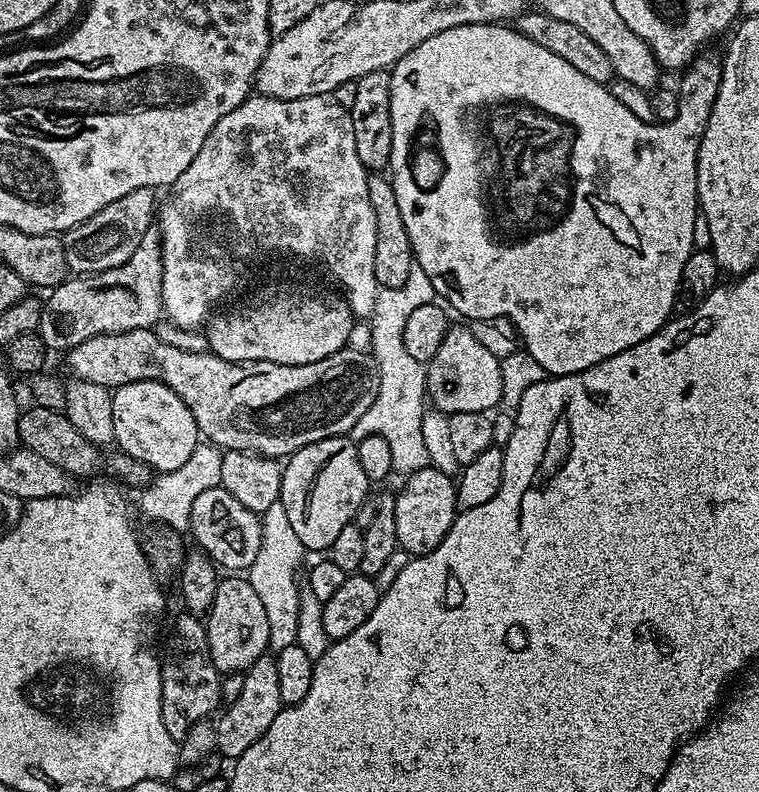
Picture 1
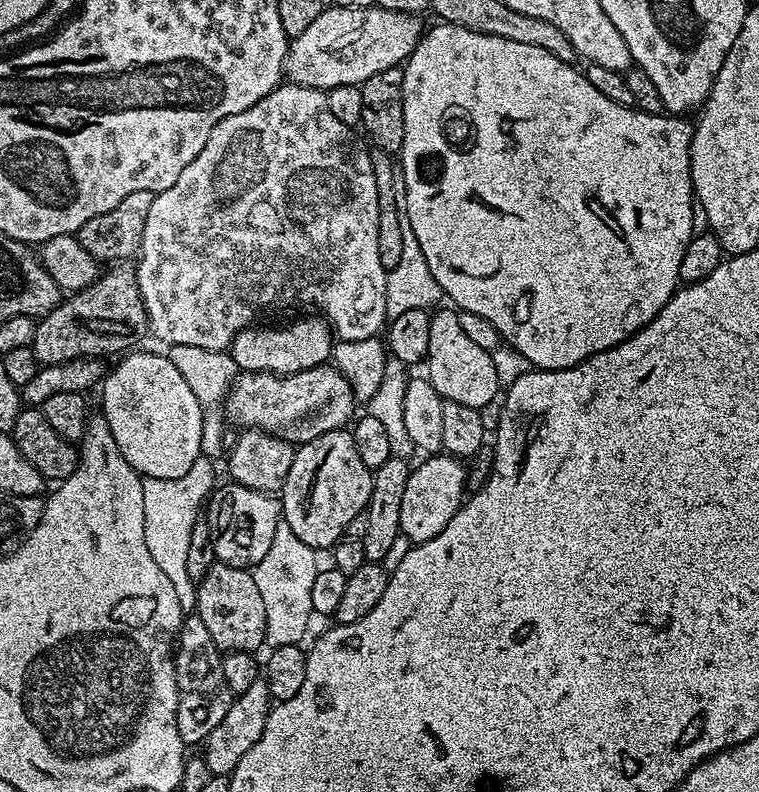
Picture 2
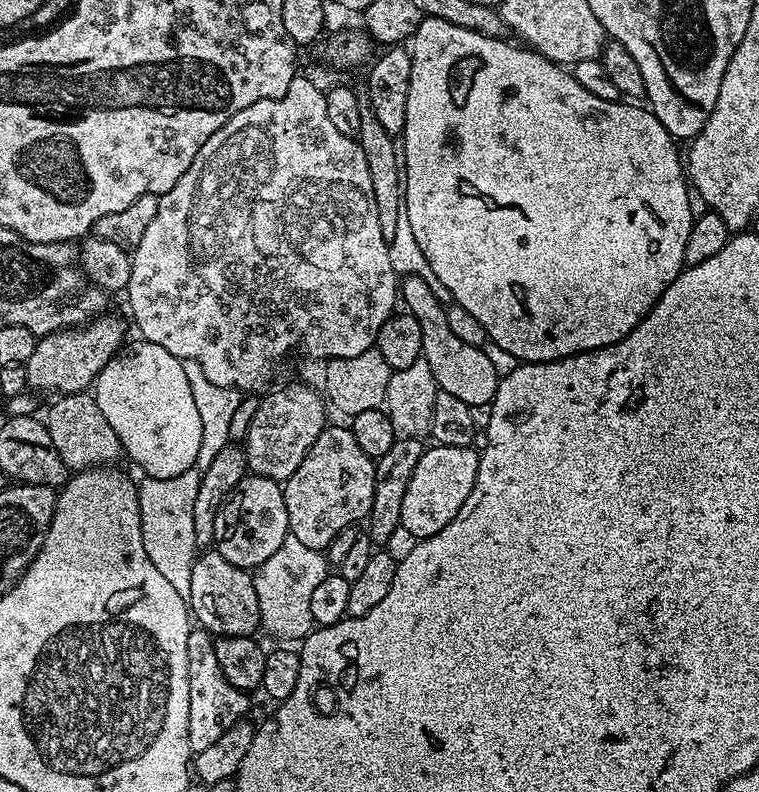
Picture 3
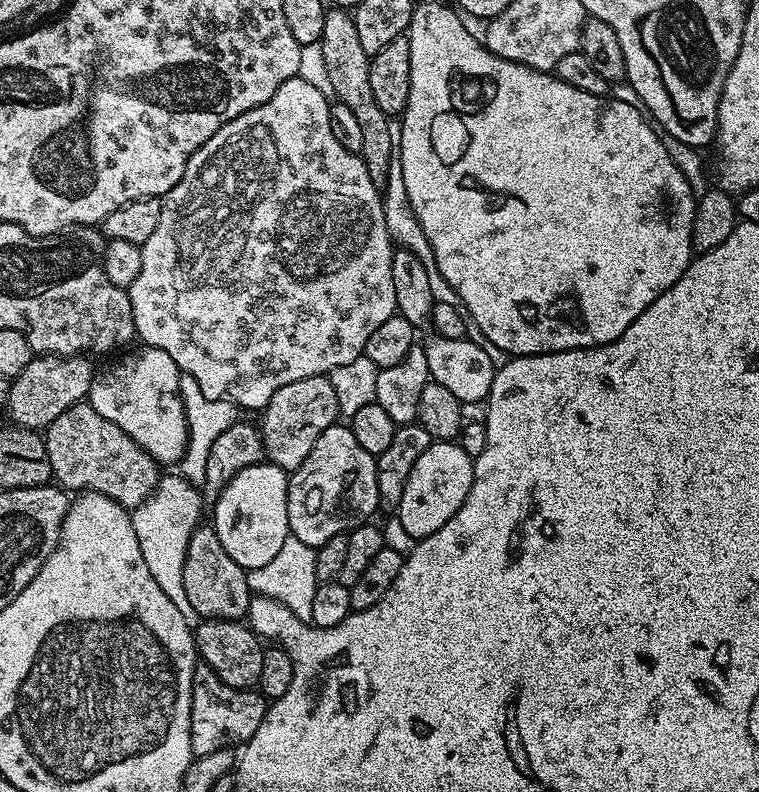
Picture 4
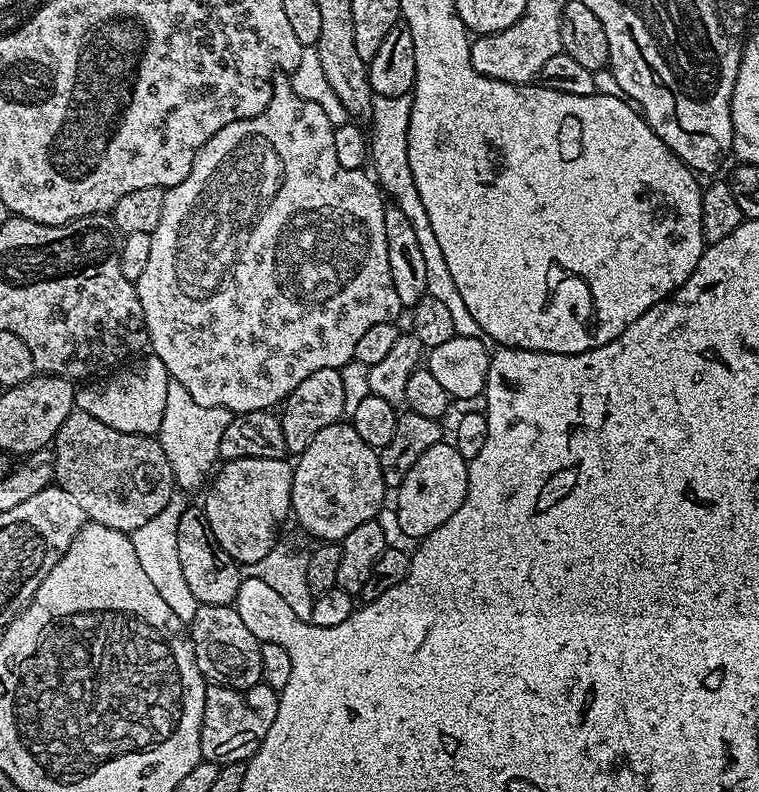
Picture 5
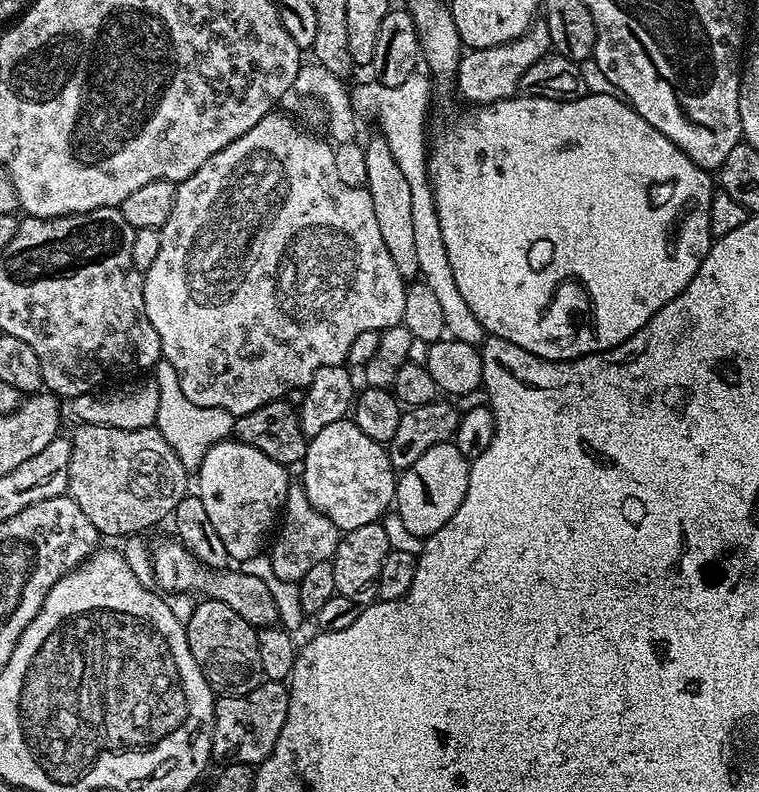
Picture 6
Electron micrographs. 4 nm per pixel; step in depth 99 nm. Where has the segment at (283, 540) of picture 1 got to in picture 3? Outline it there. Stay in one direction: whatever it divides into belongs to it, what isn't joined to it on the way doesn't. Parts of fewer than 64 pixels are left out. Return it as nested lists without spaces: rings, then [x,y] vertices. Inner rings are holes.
[[[289,533],[287,537],[282,542],[280,548],[266,560],[261,566],[257,568],[255,571],[255,574],[253,575],[253,580],[255,582],[255,593],[258,594],[258,602],[259,602],[259,608],[260,608],[260,620],[261,620],[261,627],[264,630],[267,630],[268,633],[278,637],[282,638],[284,642],[292,642],[288,640],[302,640],[305,636],[307,636],[310,631],[313,629],[313,614],[310,611],[310,601],[311,601],[311,595],[314,594],[314,589],[318,584],[321,582],[321,579],[328,575],[328,563],[327,563],[327,557],[319,550],[314,549],[310,546],[305,546],[301,541],[298,540],[298,538],[294,538],[292,533]]]

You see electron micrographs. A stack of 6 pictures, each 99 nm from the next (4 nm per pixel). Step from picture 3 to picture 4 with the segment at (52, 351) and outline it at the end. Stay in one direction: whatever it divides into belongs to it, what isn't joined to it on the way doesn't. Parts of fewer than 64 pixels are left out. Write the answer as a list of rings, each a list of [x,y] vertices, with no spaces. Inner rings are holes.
[[[84,354],[79,356],[37,355],[30,362],[30,366],[26,366],[26,370],[22,370],[22,374],[11,381],[9,400],[6,405],[8,416],[12,419],[9,421],[17,428],[44,430],[47,429],[50,422],[54,422],[54,418],[58,418],[58,414],[62,414],[62,410],[70,410],[70,406],[81,403],[92,389],[94,367],[92,368],[92,364],[88,360],[91,359]]]

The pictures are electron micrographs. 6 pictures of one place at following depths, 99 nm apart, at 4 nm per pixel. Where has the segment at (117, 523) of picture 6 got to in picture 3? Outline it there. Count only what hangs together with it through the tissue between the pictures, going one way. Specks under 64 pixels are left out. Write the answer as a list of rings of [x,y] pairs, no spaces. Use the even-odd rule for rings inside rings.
[[[91,391],[66,392],[57,395],[53,400],[56,401],[49,406],[48,416],[46,415],[50,442],[52,448],[58,450],[58,458],[62,458],[62,462],[66,462],[66,466],[73,473],[85,472],[87,468],[97,466],[112,466],[117,463],[116,459],[121,459],[122,449],[118,434],[114,434],[110,422],[106,422],[105,416],[102,415],[102,410],[98,410],[98,402]]]

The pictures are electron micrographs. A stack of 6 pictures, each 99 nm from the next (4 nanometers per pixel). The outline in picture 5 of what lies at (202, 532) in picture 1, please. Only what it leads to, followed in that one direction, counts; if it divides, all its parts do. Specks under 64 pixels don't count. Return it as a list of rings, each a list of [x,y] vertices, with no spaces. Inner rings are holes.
[[[256,458],[225,461],[217,471],[204,509],[219,545],[237,564],[257,563],[277,545],[278,528],[291,511],[292,469],[287,459]]]

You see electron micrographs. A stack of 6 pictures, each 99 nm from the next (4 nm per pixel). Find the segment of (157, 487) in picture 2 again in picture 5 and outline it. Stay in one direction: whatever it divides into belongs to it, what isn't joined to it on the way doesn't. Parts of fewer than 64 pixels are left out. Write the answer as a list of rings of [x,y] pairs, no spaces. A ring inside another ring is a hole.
[[[180,494],[173,495],[171,502],[159,514],[154,514],[150,522],[138,526],[138,530],[134,530],[130,535],[134,554],[138,554],[138,563],[150,578],[154,590],[162,594],[166,606],[170,606],[170,610],[174,610],[180,620],[191,622],[202,606],[196,601],[194,594],[190,594],[190,586],[186,586],[186,574],[182,574],[182,566],[178,562],[178,522],[181,521],[186,507],[183,498],[185,499]]]

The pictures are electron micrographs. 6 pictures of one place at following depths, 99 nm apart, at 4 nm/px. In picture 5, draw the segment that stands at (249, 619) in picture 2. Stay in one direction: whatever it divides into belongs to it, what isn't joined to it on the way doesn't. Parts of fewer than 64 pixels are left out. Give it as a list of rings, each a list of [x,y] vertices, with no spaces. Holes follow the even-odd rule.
[[[185,507],[182,519],[178,522],[178,562],[182,566],[182,574],[186,574],[186,586],[190,586],[190,594],[194,594],[201,606],[220,610],[235,601],[241,581],[241,565],[219,545],[203,507]]]

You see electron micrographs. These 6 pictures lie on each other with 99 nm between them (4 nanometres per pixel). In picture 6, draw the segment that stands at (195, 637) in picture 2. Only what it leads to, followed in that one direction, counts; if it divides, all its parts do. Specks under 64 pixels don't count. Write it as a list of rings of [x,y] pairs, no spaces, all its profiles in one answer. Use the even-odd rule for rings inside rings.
[[[264,680],[257,688],[241,696],[221,695],[216,700],[212,727],[212,756],[225,765],[244,763],[258,766],[274,750],[278,734],[288,713],[288,684]]]

